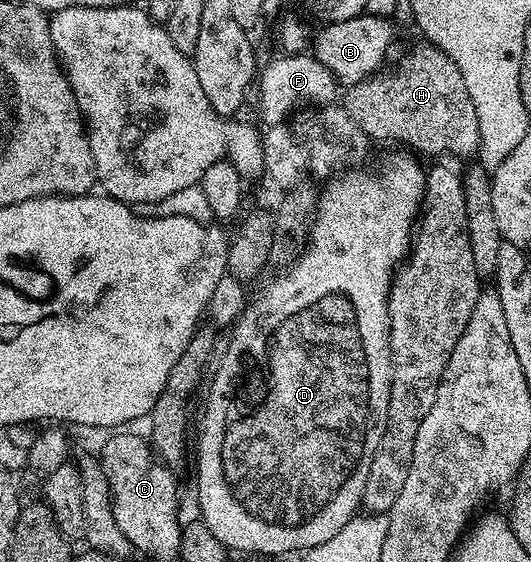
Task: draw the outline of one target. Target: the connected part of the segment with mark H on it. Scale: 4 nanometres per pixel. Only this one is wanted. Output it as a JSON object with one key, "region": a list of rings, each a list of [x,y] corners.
{"region":[[[430,44],[415,46],[399,62],[399,67],[392,74],[376,73],[358,82],[356,86],[346,87],[341,105],[349,112],[353,124],[368,139],[380,138],[383,142],[404,142],[423,154],[452,154],[455,158],[467,158],[479,153],[479,125],[473,100],[469,100],[469,88],[457,72],[457,64],[445,56],[437,47]]]}

